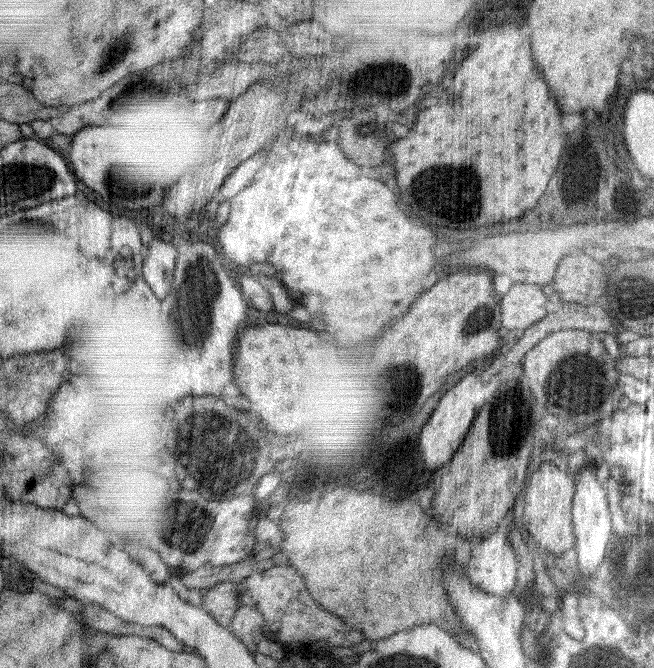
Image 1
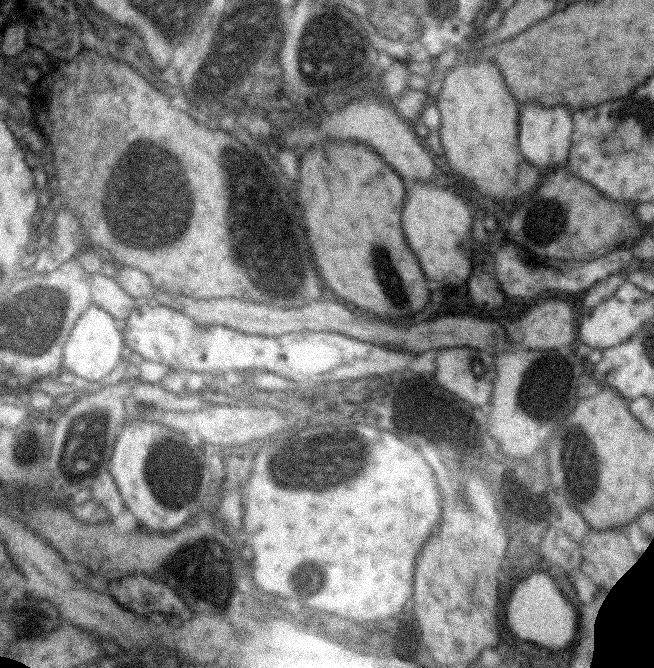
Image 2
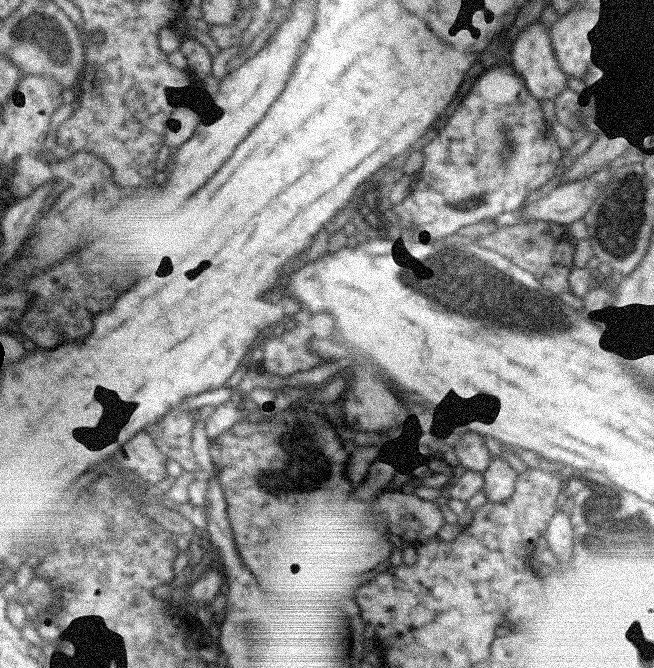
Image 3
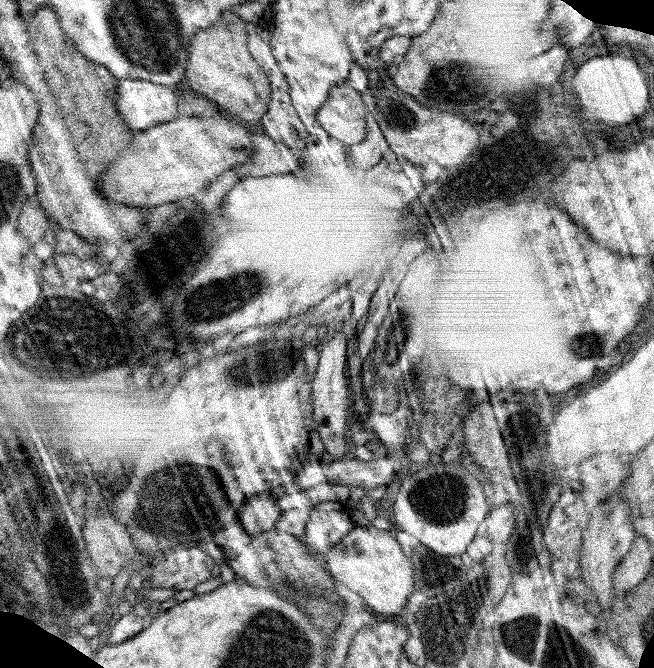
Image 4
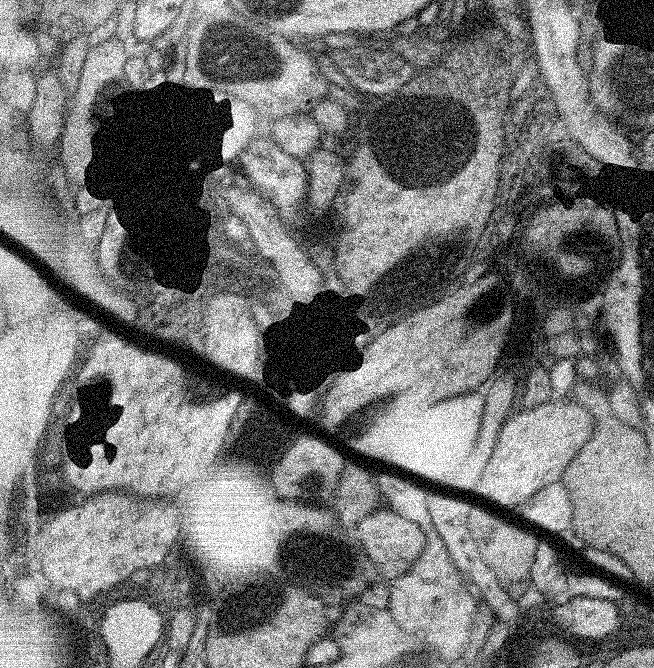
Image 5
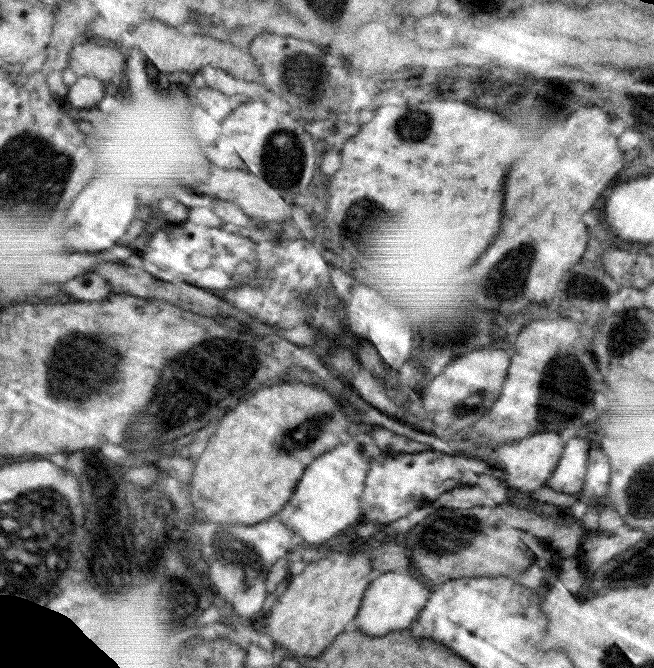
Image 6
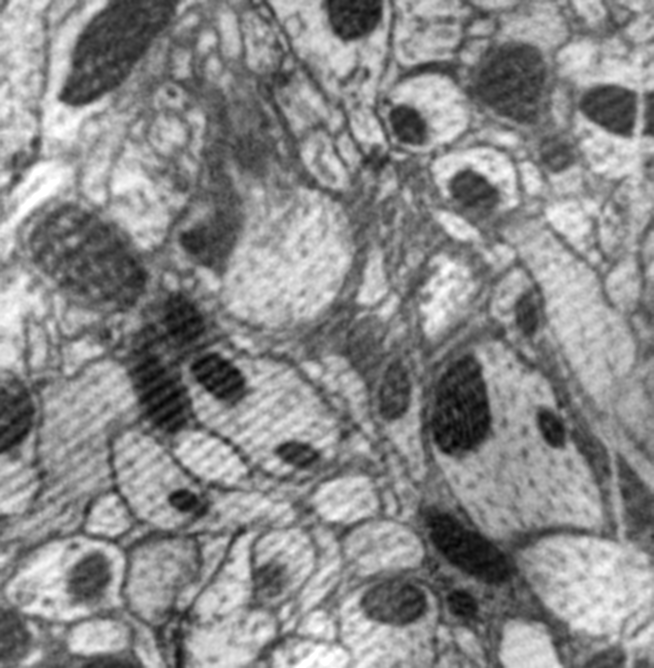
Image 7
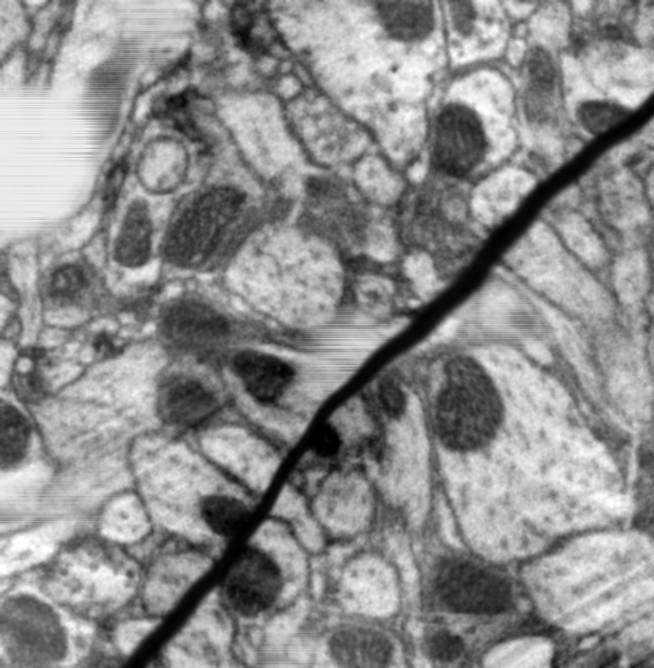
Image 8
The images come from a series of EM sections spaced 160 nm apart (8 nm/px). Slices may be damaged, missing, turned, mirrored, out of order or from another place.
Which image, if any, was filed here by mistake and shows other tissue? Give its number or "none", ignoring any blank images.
3

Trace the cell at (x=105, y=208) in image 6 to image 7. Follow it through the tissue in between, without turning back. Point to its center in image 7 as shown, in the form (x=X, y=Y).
(x=425, y=111)

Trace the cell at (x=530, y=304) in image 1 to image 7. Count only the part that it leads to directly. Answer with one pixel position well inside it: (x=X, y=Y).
(x=346, y=500)

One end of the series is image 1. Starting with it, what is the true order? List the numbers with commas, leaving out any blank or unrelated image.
1, 8, 7, 4, 5, 2, 6

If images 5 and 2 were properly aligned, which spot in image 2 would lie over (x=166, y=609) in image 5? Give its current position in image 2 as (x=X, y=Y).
(x=547, y=568)

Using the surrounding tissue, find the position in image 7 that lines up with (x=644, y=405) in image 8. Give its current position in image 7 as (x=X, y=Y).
(x=618, y=419)

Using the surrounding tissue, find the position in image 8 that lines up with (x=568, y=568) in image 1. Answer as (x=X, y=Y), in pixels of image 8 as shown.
(x=138, y=611)

